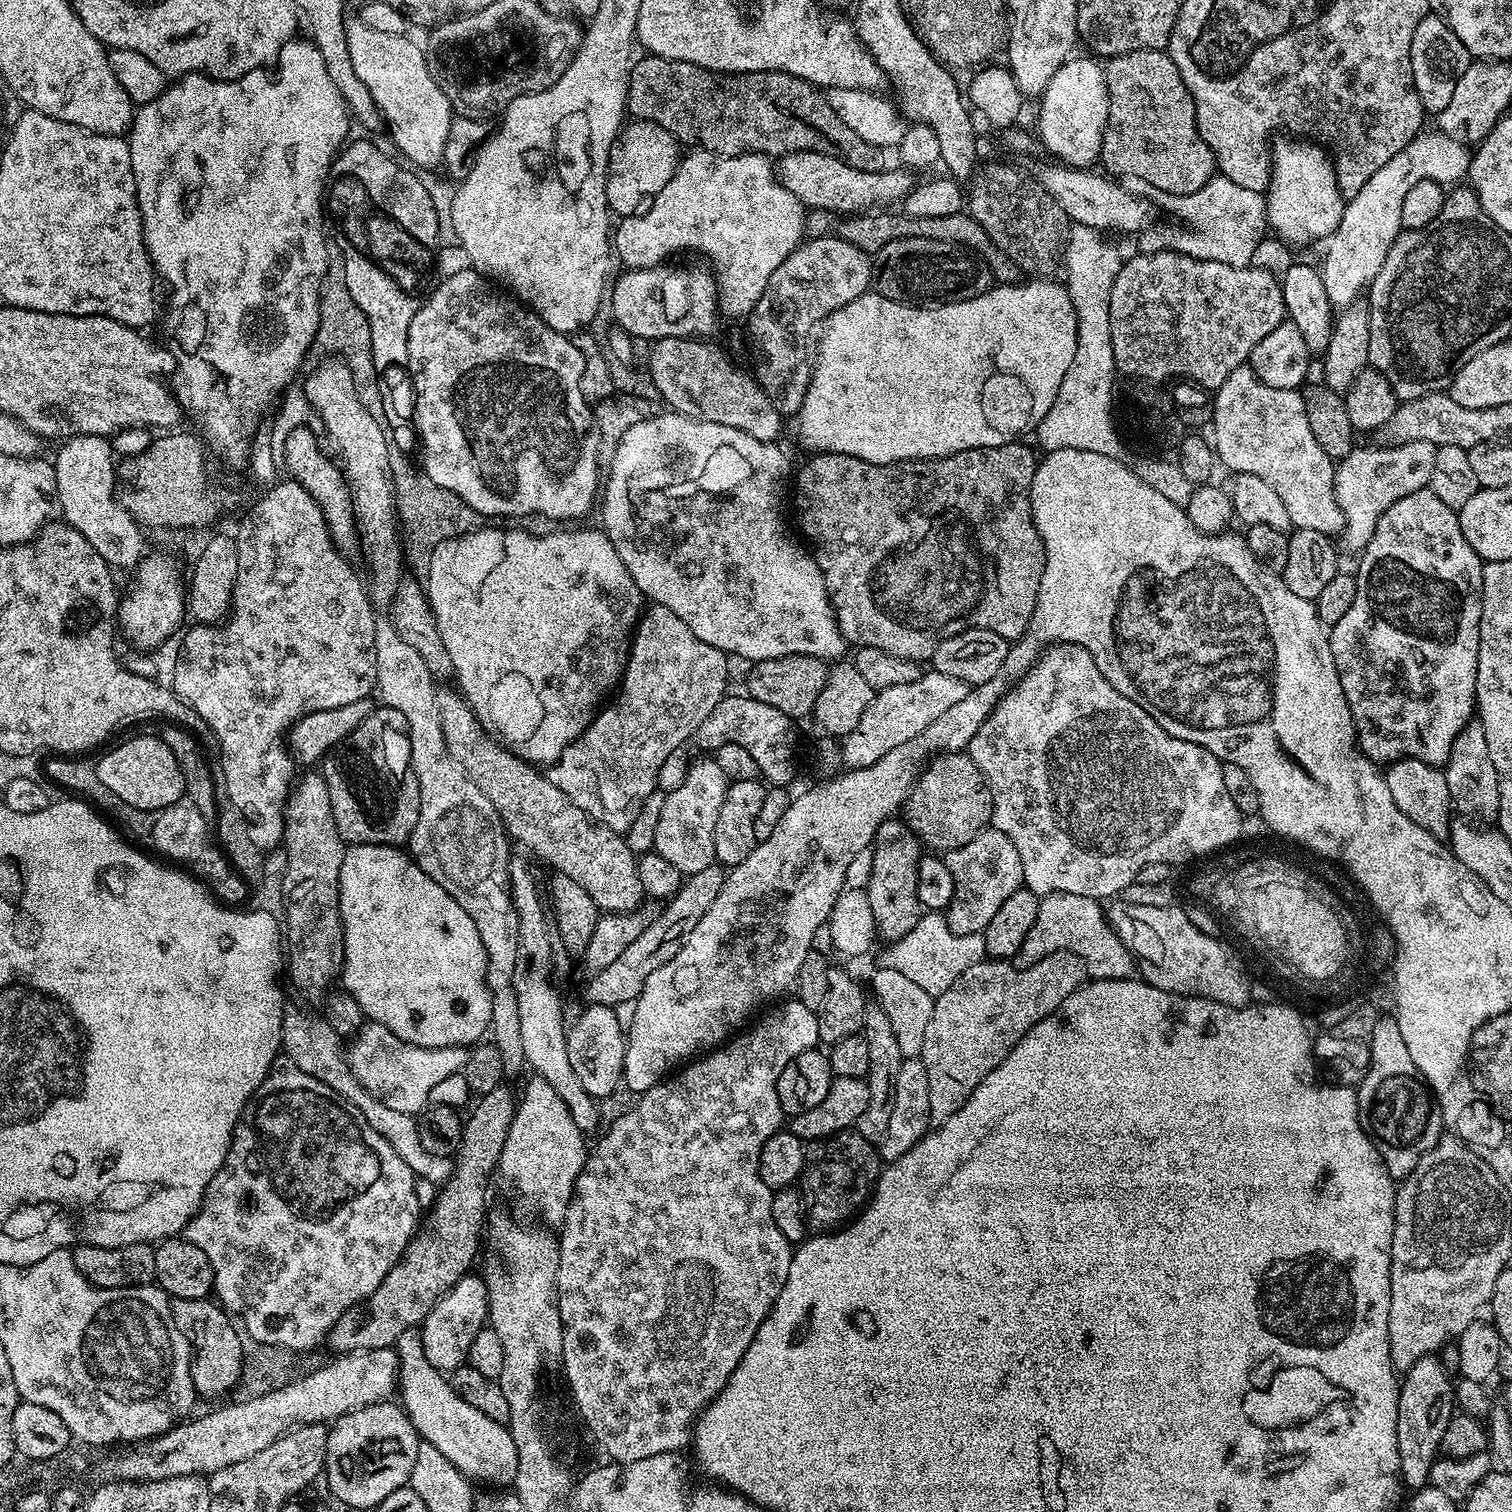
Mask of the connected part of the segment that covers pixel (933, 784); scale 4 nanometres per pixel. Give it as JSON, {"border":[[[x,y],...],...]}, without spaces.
{"border":[[[967,751],[946,752],[937,755],[916,777],[916,783],[902,805],[902,812],[907,817],[908,828],[925,849],[947,854],[958,846],[966,846],[970,838],[991,825],[992,795],[984,775]]]}

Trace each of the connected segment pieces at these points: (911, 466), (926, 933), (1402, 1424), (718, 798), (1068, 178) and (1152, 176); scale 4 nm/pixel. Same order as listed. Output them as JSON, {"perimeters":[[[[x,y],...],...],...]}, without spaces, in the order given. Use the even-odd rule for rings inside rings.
{"perimeters":[[[[1024,442],[962,450],[958,454],[939,456],[933,460],[899,460],[893,464],[871,464],[853,456],[833,452],[812,454],[807,458],[809,460],[801,466],[800,473],[796,476],[796,520],[804,531],[803,539],[810,545],[812,555],[824,572],[832,614],[836,617],[838,630],[849,645],[886,650],[898,658],[924,662],[946,638],[962,634],[968,628],[994,630],[994,634],[1009,642],[1021,639],[1028,631],[1036,609],[1046,554],[1042,538],[1034,526],[1030,502],[1030,486],[1034,482],[1038,456]]],[[[930,911],[921,915],[918,926],[914,926],[906,938],[891,941],[885,948],[888,949],[884,952],[883,967],[898,970],[898,974],[910,978],[934,998],[950,990],[970,966],[980,963],[986,956],[986,942],[981,933],[958,934],[950,930],[947,915]]],[[[1439,1355],[1418,1358],[1399,1381],[1398,1466],[1403,1487],[1423,1488],[1430,1481],[1430,1470],[1438,1458],[1442,1434],[1454,1415],[1454,1380],[1448,1377]]],[[[715,758],[693,759],[681,786],[664,796],[654,850],[682,874],[706,870],[716,860],[714,826],[718,826],[718,810],[722,810],[722,798],[729,783]]],[[[1052,162],[1052,165],[1041,170],[1038,181],[1056,199],[1072,224],[1101,230],[1117,228],[1120,232],[1134,232],[1133,234],[1140,234],[1153,227],[1155,220],[1152,219],[1158,216],[1158,212],[1151,201],[1128,193],[1120,182],[1097,172]]],[[[1138,50],[1130,54],[1111,57],[1103,65],[1104,81],[1108,91],[1108,117],[1104,127],[1104,141],[1100,147],[1099,163],[1112,178],[1133,176],[1150,182],[1158,190],[1174,195],[1192,194],[1217,175],[1216,159],[1206,146],[1202,134],[1198,134],[1194,98],[1178,74],[1178,66],[1168,57],[1167,51]]]]}

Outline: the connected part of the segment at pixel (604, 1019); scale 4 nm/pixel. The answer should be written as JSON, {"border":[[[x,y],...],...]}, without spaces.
{"border":[[[590,1004],[583,1010],[585,1012],[573,1024],[571,1021],[566,1032],[570,1066],[574,1066],[578,1082],[582,1082],[582,1086],[593,1098],[608,1096],[622,1084],[626,1032],[622,1024],[620,1028],[617,1009]]]}

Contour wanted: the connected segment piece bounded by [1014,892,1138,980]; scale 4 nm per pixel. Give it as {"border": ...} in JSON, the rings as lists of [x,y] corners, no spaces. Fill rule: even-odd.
{"border":[[[1055,892],[1041,899],[1038,918],[1030,926],[1030,934],[1016,951],[1014,963],[1018,968],[1029,968],[1042,958],[1055,952],[1073,952],[1084,964],[1085,973],[1092,980],[1126,980],[1135,977],[1138,965],[1132,955],[1118,938],[1118,934],[1108,922],[1105,905],[1097,897],[1082,894],[1062,894]]]}

